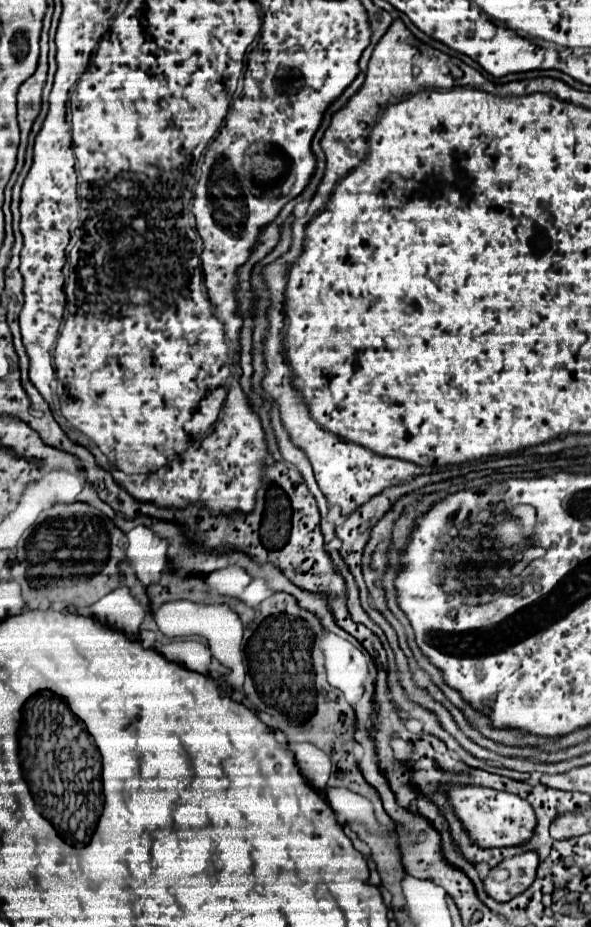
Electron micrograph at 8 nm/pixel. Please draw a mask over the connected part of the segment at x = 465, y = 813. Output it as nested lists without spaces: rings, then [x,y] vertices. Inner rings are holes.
[[[450,787],[452,807],[462,821],[462,825],[470,831],[470,837],[480,847],[510,847],[530,839],[532,829],[536,825],[534,811],[528,801],[520,799],[518,795],[494,791],[488,787]]]

